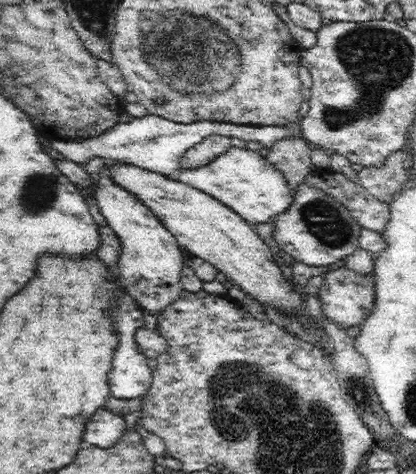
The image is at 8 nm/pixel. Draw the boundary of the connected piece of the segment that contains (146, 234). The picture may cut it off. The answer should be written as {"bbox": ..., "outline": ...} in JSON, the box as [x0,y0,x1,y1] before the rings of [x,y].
{"bbox":[93,160,183,317],"outline":[[[105,160],[105,166],[99,171],[99,183],[93,191],[95,201],[100,212],[107,220],[111,229],[115,230],[116,237],[120,241],[119,256],[116,257],[116,268],[118,280],[121,280],[122,288],[127,292],[140,306],[148,310],[153,316],[157,317],[163,312],[170,303],[179,299],[182,290],[182,267],[183,255],[181,246],[176,242],[175,236],[160,222],[155,214],[135,194],[128,193],[125,189],[120,189],[117,183],[113,183],[107,174],[106,167],[115,164],[116,160]]]}

